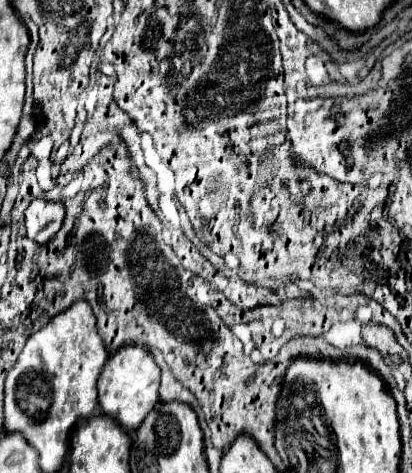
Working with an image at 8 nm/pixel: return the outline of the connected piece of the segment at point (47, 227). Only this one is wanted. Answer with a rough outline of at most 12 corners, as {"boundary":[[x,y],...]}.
{"boundary":[[31,202],[25,210],[27,238],[47,244],[59,232],[65,208]]}

